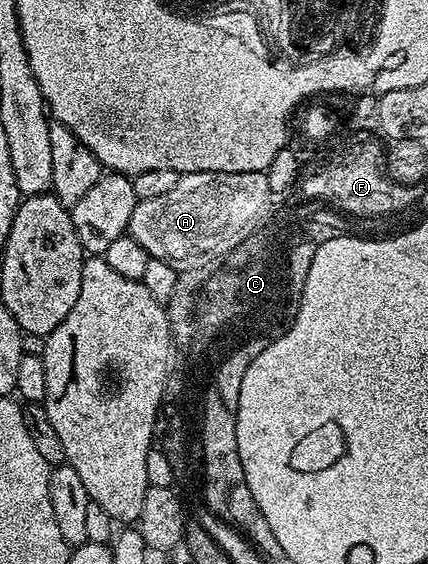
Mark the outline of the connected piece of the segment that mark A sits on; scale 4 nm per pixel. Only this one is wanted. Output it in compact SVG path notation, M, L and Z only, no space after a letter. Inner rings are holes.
M184 172L177 186L161 194L158 198L145 198L138 201L127 223L127 232L132 240L138 242L152 261L160 260L174 270L201 268L202 260L208 256L218 260L225 252L226 240L239 238L245 225L255 220L260 213L267 195L272 194L266 172Z

